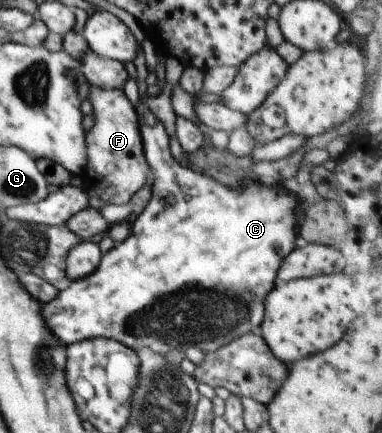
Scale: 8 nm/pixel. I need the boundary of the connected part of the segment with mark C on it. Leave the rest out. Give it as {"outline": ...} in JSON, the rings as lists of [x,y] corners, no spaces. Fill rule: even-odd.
{"outline":[[[140,101],[140,104],[138,106],[135,106],[138,118],[140,119],[139,125],[140,125],[140,134],[143,140],[143,151],[145,152],[146,160],[148,161],[148,164],[150,165],[150,171],[151,171],[151,177],[152,177],[152,193],[151,193],[151,199],[149,200],[149,203],[143,209],[139,210],[139,213],[137,213],[136,217],[132,220],[132,230],[131,234],[129,234],[129,237],[125,239],[125,241],[122,241],[120,244],[116,244],[113,246],[108,253],[105,253],[105,255],[102,256],[101,261],[99,262],[99,269],[97,271],[94,271],[87,279],[81,278],[80,280],[72,281],[69,284],[69,287],[64,290],[60,290],[60,292],[57,294],[57,297],[50,301],[48,304],[44,304],[42,306],[42,316],[47,319],[47,325],[48,329],[51,329],[55,335],[66,345],[80,342],[86,339],[93,339],[93,338],[109,338],[115,341],[118,341],[119,343],[125,344],[127,347],[130,347],[131,349],[134,349],[135,351],[138,351],[138,349],[145,348],[148,345],[149,341],[154,341],[159,339],[161,337],[161,340],[169,343],[171,347],[179,347],[184,348],[187,346],[196,346],[201,345],[201,343],[207,343],[209,341],[209,345],[211,345],[211,351],[217,351],[220,347],[226,346],[228,343],[231,343],[235,338],[238,338],[239,336],[245,335],[246,333],[258,331],[260,329],[260,325],[262,324],[264,315],[266,314],[265,311],[265,300],[267,295],[270,294],[270,291],[276,286],[276,277],[280,268],[280,265],[282,264],[282,261],[293,251],[295,247],[295,239],[297,239],[297,236],[299,233],[299,221],[301,221],[301,215],[302,210],[300,207],[300,203],[298,202],[298,197],[293,194],[291,195],[283,185],[273,185],[268,186],[261,182],[259,182],[257,179],[255,181],[251,181],[251,183],[247,184],[246,186],[241,186],[240,188],[230,188],[227,184],[221,183],[220,181],[217,181],[215,178],[212,178],[209,175],[205,175],[203,172],[198,172],[197,170],[192,170],[189,166],[183,166],[179,162],[173,158],[171,155],[171,152],[169,151],[169,135],[167,133],[167,130],[165,129],[165,126],[157,120],[157,117],[153,115],[153,112]]]}

